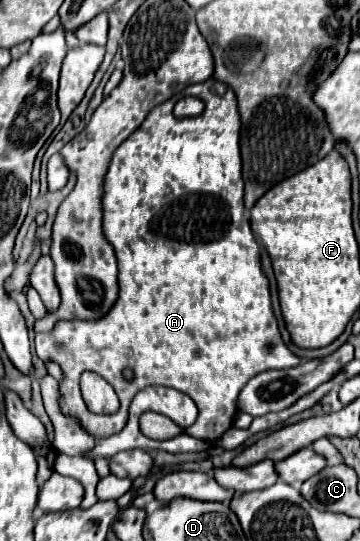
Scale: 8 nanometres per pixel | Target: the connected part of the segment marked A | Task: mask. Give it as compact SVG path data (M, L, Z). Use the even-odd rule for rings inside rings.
M207 79L205 83L193 83L189 87L185 87L181 93L173 95L171 99L167 99L165 103L157 105L151 109L151 113L145 117L145 121L139 125L139 129L135 129L131 133L131 137L127 137L113 153L107 173L103 177L103 193L101 193L101 211L103 211L103 235L107 239L109 245L113 245L115 249L115 257L119 263L119 297L115 301L115 305L107 311L107 315L99 317L99 319L65 319L65 321L57 321L53 331L49 333L37 333L35 339L35 347L37 347L37 355L41 359L53 359L59 363L61 371L63 371L63 379L59 383L59 407L61 413L65 417L73 417L77 419L77 423L93 437L97 439L105 439L111 437L115 433L119 433L125 427L127 421L127 409L129 409L129 401L135 397L137 391L149 387L149 385L163 385L163 387L173 387L179 389L181 393L189 395L197 409L197 421L187 427L187 435L201 439L201 441L215 441L219 439L229 427L233 427L233 419L237 415L237 397L241 393L241 389L247 385L247 381L251 377L255 377L257 373L263 373L267 369L287 369L299 363L299 357L293 355L287 345L281 341L279 329L277 329L277 321L273 317L271 311L271 299L269 299L269 281L265 279L265 275L261 273L261 265L259 265L259 245L251 233L249 221L243 217L243 181L241 181L241 165L239 165L239 149L237 149L237 137L239 137L239 117L237 117L237 103L235 97L231 93L231 89L227 85L221 85L215 79ZM193 95L197 99L201 99L205 103L205 111L197 117L185 117L185 119L177 119L173 115L173 105L181 99ZM129 367L133 369L133 381L125 381L121 377L121 371ZM83 371L93 371L97 375L101 375L117 393L121 407L117 413L113 415L95 415L91 413L79 393L79 377Z

